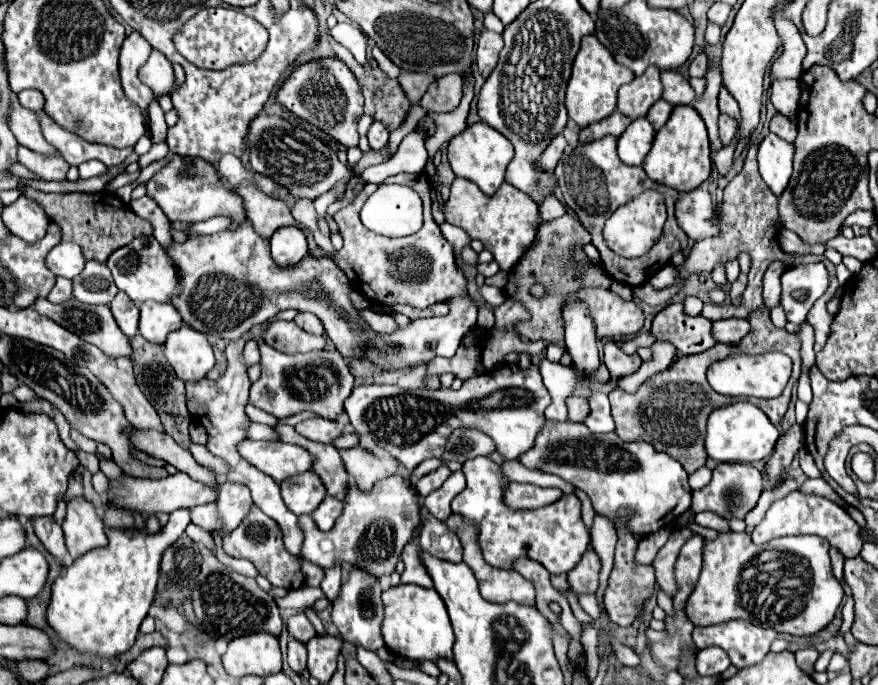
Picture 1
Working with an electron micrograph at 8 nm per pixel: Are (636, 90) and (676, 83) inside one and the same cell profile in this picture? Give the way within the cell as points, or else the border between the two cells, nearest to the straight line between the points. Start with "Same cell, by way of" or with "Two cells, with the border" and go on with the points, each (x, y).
Two cells, with the border (661, 71), (660, 80), (663, 86), (662, 99)

